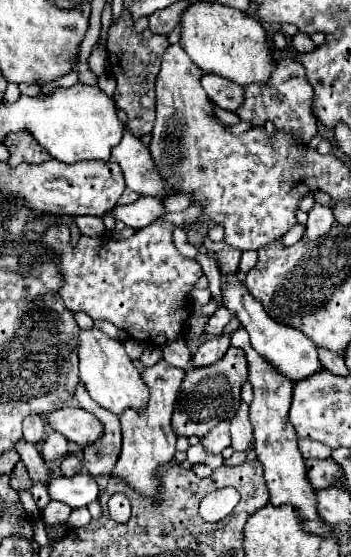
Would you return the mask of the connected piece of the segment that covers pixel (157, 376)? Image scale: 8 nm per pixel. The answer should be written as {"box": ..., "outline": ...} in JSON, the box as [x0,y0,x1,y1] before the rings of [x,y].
{"box":[113,359,183,499],"outline":[[[159,359],[153,367],[147,367],[143,375],[143,383],[149,389],[149,403],[145,411],[125,411],[121,419],[123,429],[123,451],[119,455],[119,461],[113,469],[113,475],[125,479],[133,489],[137,489],[143,495],[157,499],[157,477],[155,469],[161,465],[167,465],[173,461],[175,455],[175,433],[171,429],[171,413],[177,399],[179,385],[183,381],[183,369],[171,367],[163,359]]]}

